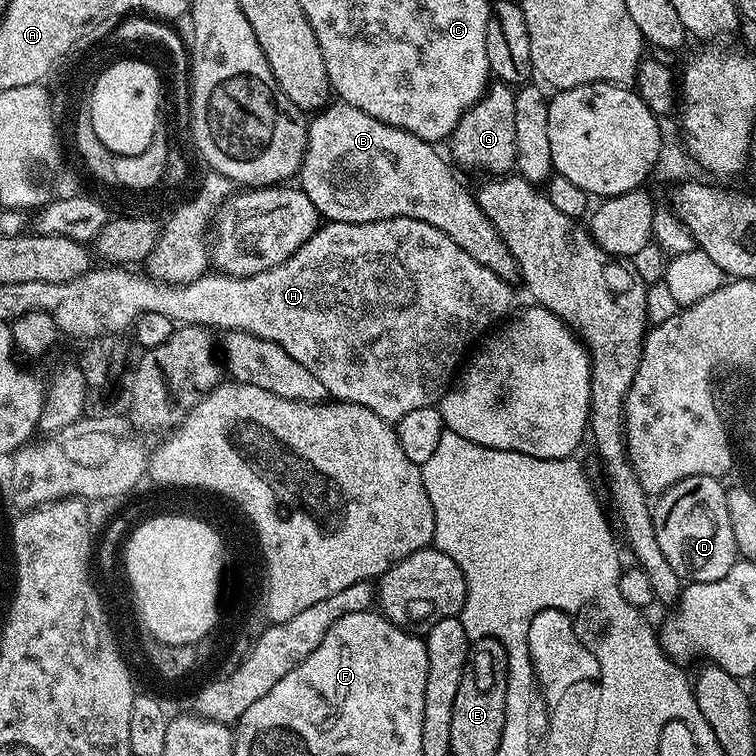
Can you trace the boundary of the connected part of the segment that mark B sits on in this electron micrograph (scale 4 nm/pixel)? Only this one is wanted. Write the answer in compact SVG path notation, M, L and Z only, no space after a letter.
M332 102L308 120L308 145L298 173L298 187L304 191L306 198L310 198L310 202L314 202L325 221L365 224L405 216L430 222L430 226L442 230L450 242L458 242L470 258L482 262L482 266L494 270L494 274L504 280L515 281L520 271L514 254L510 254L506 242L502 242L502 234L498 234L494 222L486 218L470 188L468 192L467 186L452 173L453 165L440 157L440 150L437 145L428 144L406 130L378 122L378 118L370 118L370 114L354 106Z

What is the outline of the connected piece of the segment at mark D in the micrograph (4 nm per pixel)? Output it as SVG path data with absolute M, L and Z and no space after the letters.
M695 476L682 478L674 486L659 493L652 510L654 534L666 562L685 581L714 582L722 578L738 559L734 530L730 530L730 510L726 510L728 493L725 485L715 476Z

